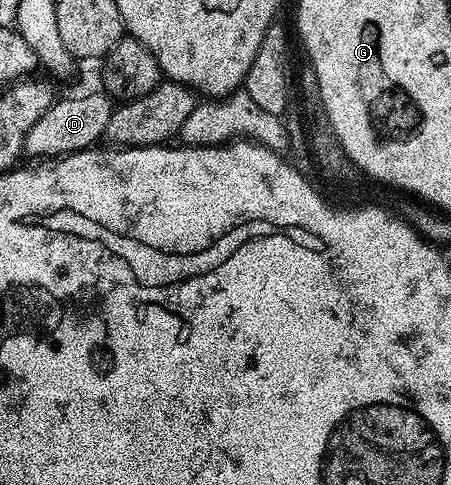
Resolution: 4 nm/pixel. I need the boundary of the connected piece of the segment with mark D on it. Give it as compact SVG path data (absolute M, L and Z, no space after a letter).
M106 92L87 94L84 98L63 98L51 105L29 128L29 136L25 136L22 153L31 160L54 160L64 154L75 154L78 150L90 150L96 145L98 138L102 139L107 133L107 125L111 119L113 99Z

